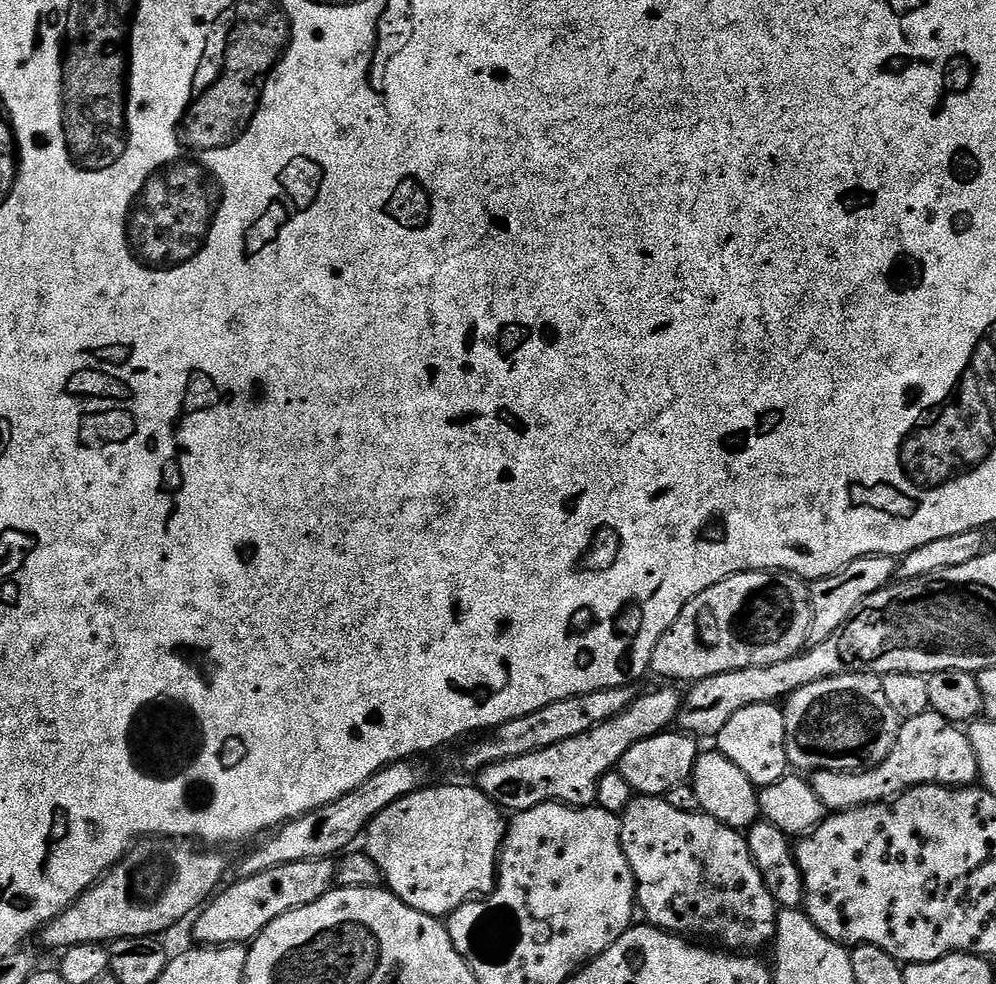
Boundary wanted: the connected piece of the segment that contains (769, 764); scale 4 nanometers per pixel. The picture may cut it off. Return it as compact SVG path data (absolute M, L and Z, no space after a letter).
M776 704L746 706L746 710L738 710L738 714L734 714L734 718L730 718L730 722L726 722L726 726L722 726L722 730L714 737L714 744L754 785L773 784L789 775L786 722L783 711Z

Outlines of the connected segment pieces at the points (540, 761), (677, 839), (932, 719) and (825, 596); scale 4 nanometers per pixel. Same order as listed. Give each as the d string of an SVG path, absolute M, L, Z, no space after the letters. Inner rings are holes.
M660 686L653 692L637 695L636 701L631 704L618 718L610 718L606 723L586 730L586 734L578 734L578 738L570 738L566 742L558 742L541 752L526 754L522 758L510 758L504 762L494 762L486 766L478 774L478 787L486 798L490 798L502 810L515 814L525 812L539 804L568 804L572 808L586 808L596 804L596 791L600 780L608 772L619 765L620 759L638 742L651 736L657 736L665 731L675 721L680 702L681 693L676 693L672 686Z
M636 794L633 795L632 801L627 804L620 816L620 841L622 842L622 850L630 862L630 870L634 870L639 911L642 916L644 912L643 919L651 924L653 928L661 928L664 932L675 932L676 935L685 938L705 936L708 939L705 941L715 942L717 945L723 946L736 954L752 954L757 951L755 948L760 948L763 944L771 945L775 941L778 905L776 899L770 894L770 890L766 890L766 882L762 882L762 874L758 874L758 866L754 866L754 858L750 854L743 831L726 826L702 811L674 810L674 806L670 806L670 802L666 802L663 796L641 796Z
M929 710L918 714L918 718L901 723L896 748L888 755L886 762L858 772L818 770L811 773L810 783L814 794L818 794L818 802L822 802L829 813L834 813L861 808L864 804L887 802L893 799L895 792L906 792L923 784L967 788L977 783L979 774L978 758L968 740L967 731L953 721L942 718L942 714Z
M863 556L850 562L850 566L838 570L834 575L815 581L810 588L814 615L808 644L826 642L826 638L830 638L834 630L841 628L865 600L869 600L875 592L893 583L897 563L897 557L894 556Z

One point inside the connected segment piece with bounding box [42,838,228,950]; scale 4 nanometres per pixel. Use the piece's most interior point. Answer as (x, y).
(159, 881)

